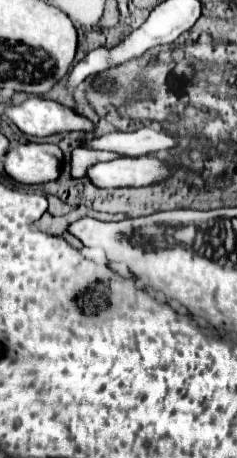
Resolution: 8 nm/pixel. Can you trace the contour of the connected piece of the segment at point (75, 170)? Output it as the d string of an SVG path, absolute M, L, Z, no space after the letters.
M78 147L72 151L72 159L70 159L70 175L72 177L84 177L86 169L98 161L110 161L118 157L116 153L110 151L94 151L94 149L84 149Z

